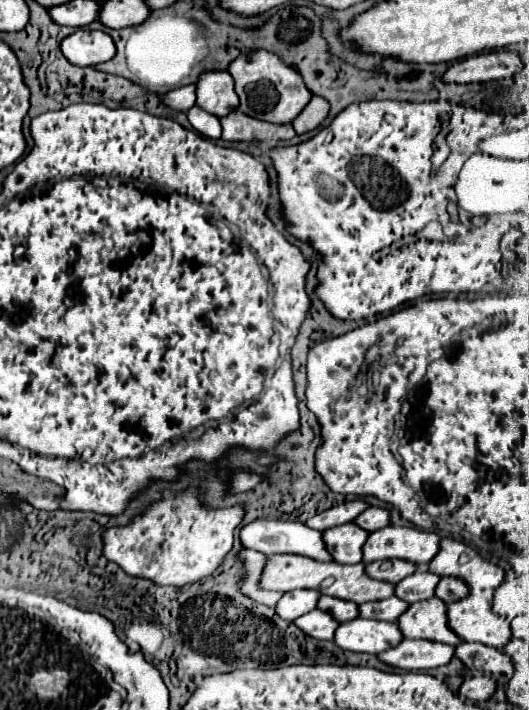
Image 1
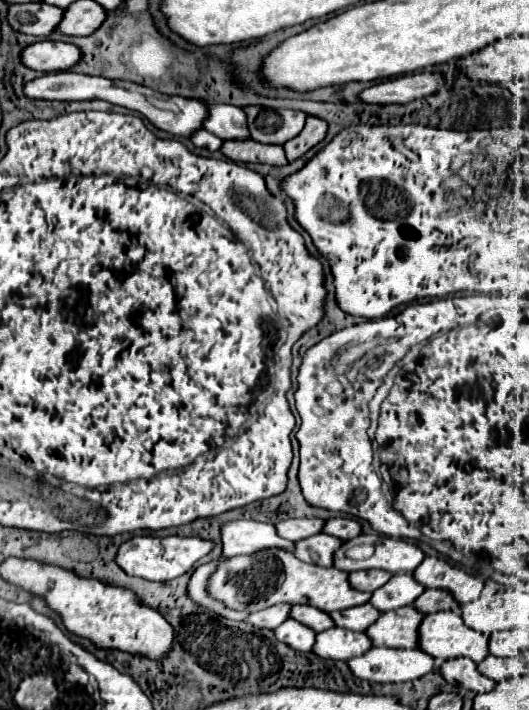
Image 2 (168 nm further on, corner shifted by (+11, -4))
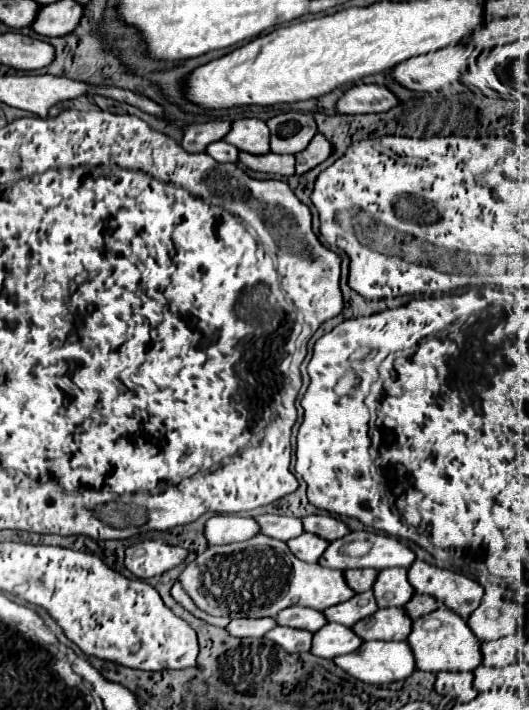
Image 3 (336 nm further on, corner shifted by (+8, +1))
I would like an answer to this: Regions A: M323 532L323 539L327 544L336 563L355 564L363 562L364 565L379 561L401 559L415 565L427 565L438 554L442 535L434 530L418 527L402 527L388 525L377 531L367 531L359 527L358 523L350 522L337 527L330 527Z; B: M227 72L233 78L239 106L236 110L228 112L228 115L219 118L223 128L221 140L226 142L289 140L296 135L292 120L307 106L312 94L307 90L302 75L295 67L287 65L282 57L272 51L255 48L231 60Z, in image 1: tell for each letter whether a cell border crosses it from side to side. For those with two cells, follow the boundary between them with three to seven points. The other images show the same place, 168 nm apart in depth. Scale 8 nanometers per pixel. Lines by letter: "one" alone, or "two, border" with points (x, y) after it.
A: two, border (370, 533), (362, 545), (362, 561)
B: two, border (237, 109), (263, 121), (291, 123)

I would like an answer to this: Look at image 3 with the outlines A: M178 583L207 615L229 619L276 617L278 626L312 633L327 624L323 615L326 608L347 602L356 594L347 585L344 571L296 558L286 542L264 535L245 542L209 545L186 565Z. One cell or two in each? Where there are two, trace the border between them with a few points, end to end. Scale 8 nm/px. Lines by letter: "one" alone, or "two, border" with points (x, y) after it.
A: two, border (322, 611), (294, 604), (283, 608), (276, 616)

